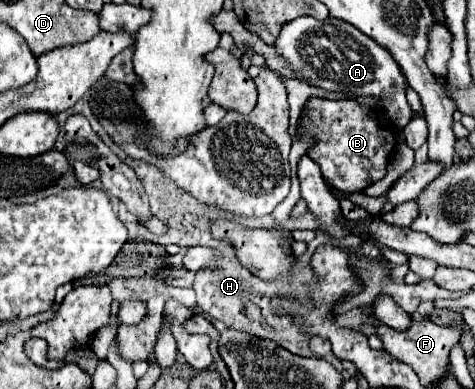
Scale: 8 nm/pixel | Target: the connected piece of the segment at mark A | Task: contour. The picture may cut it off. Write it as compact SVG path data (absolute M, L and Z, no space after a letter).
M296 17L282 25L280 35L272 47L274 53L284 59L294 79L310 87L342 93L346 97L376 97L382 101L390 119L398 127L408 125L410 119L406 119L406 75L382 45L366 37L350 23L332 17L328 17L326 21L316 21L314 17Z

